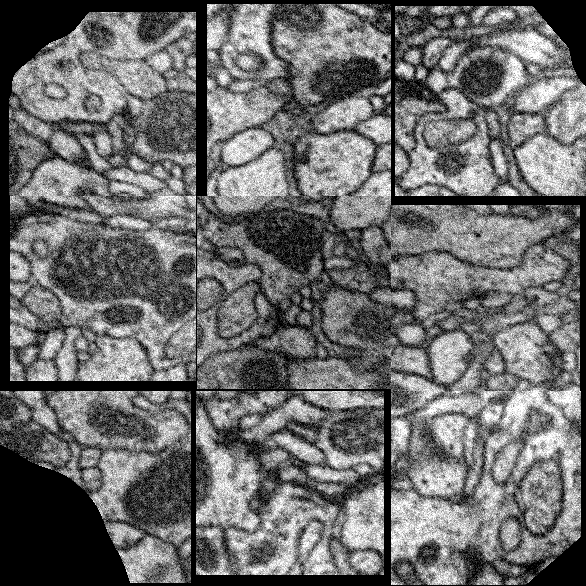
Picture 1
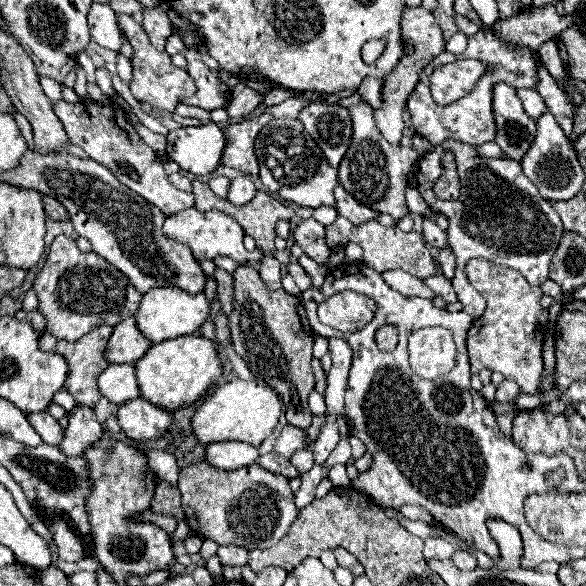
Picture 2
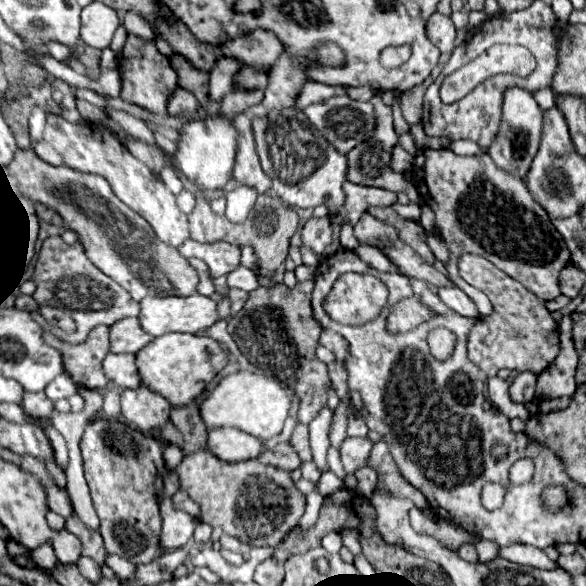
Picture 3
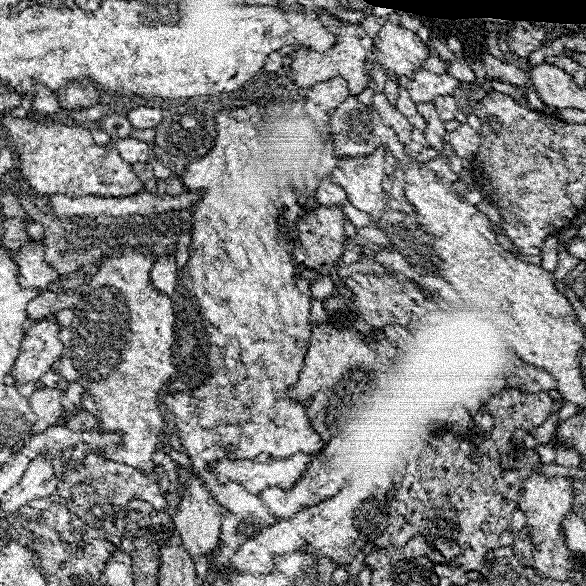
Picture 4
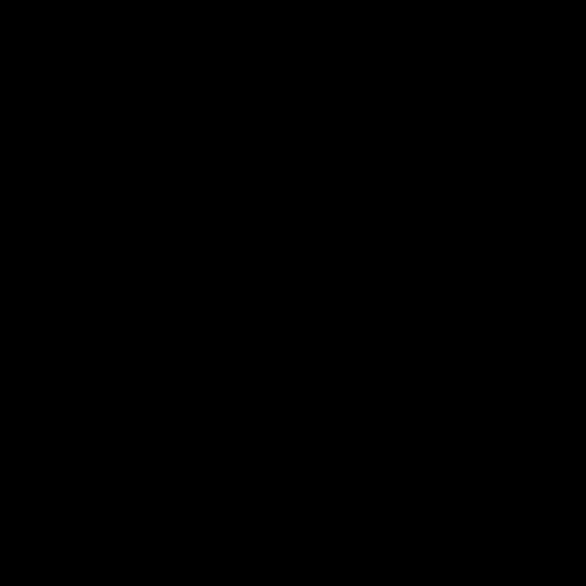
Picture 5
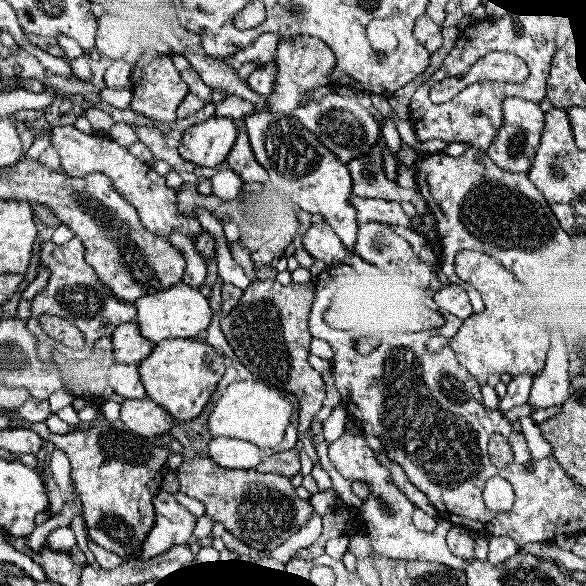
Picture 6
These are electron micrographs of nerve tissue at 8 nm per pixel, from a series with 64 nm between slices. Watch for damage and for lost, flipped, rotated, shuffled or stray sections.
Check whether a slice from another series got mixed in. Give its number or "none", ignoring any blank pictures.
4

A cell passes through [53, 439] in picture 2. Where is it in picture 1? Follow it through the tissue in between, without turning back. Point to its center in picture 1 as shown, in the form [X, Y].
[431, 52]

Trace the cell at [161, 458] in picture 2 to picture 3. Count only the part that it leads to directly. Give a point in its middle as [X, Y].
[173, 455]

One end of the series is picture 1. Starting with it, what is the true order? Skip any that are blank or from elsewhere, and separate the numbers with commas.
1, 6, 3, 2

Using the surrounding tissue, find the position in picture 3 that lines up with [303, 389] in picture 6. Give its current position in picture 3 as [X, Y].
[311, 383]

